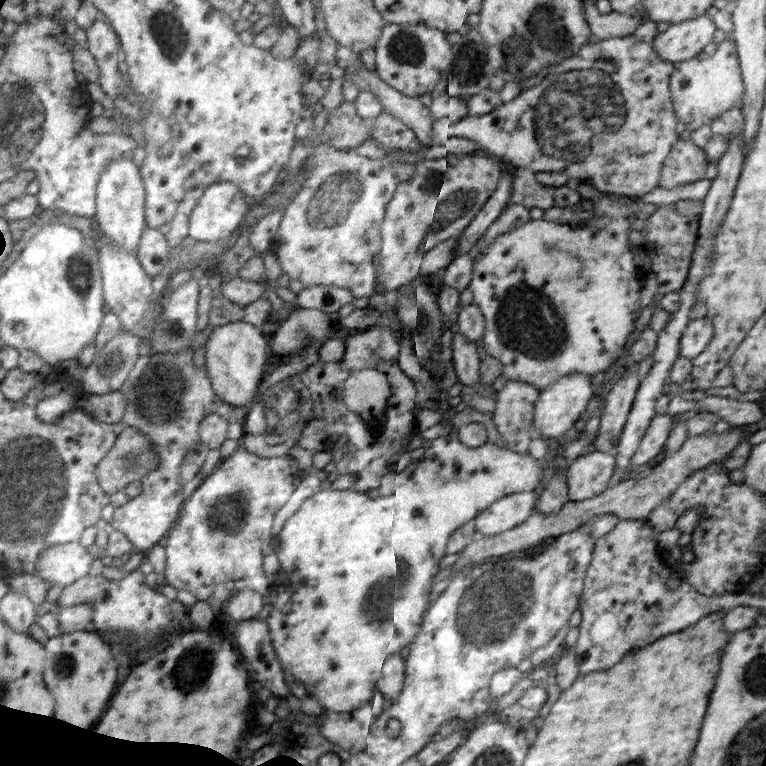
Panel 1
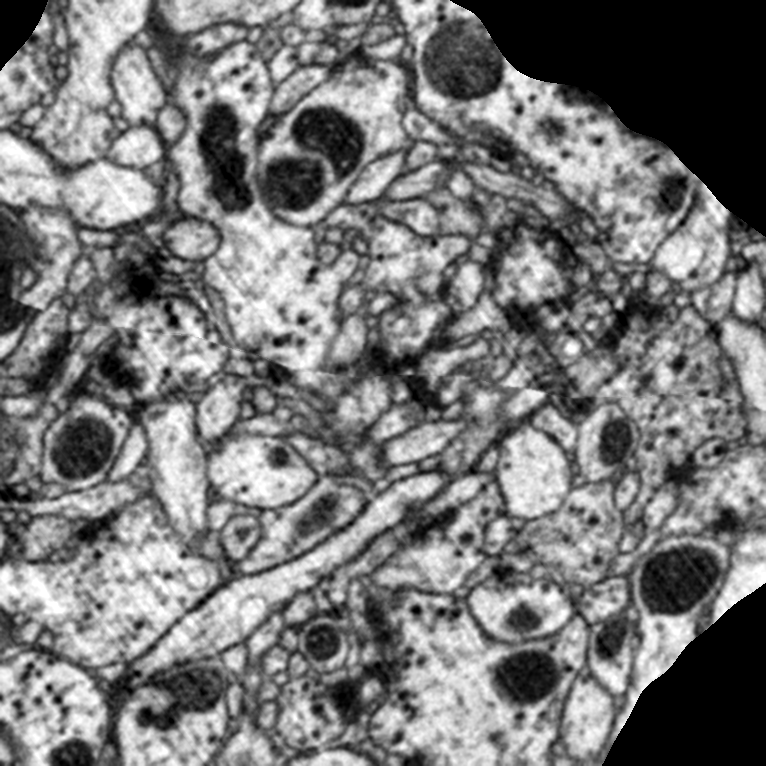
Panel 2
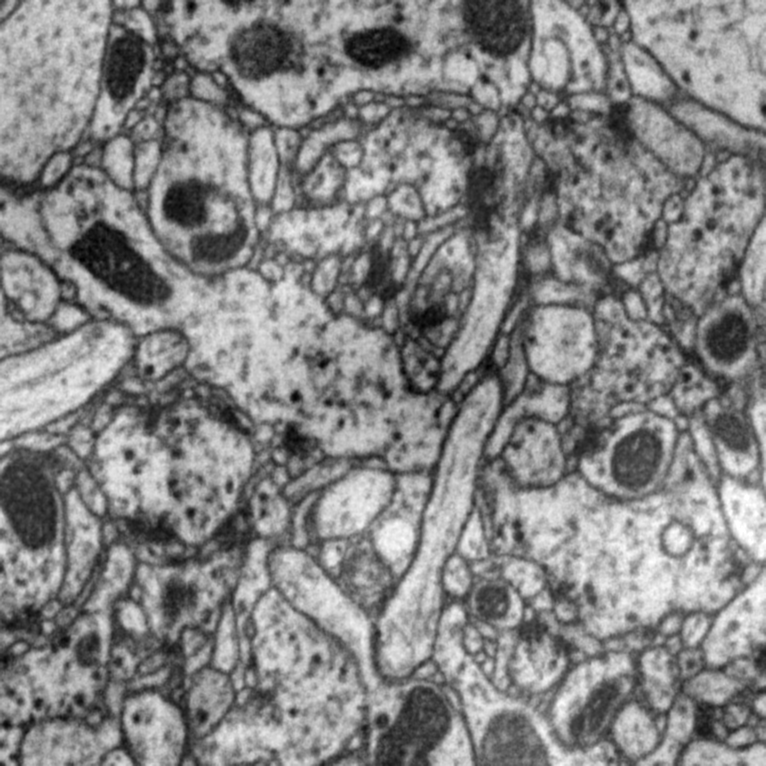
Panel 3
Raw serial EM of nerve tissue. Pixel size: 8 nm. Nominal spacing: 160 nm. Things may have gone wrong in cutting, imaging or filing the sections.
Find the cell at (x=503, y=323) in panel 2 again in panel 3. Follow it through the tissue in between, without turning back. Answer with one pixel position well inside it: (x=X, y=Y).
(x=404, y=202)

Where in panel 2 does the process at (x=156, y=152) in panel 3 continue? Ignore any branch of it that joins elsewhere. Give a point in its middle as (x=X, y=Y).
(x=306, y=79)

